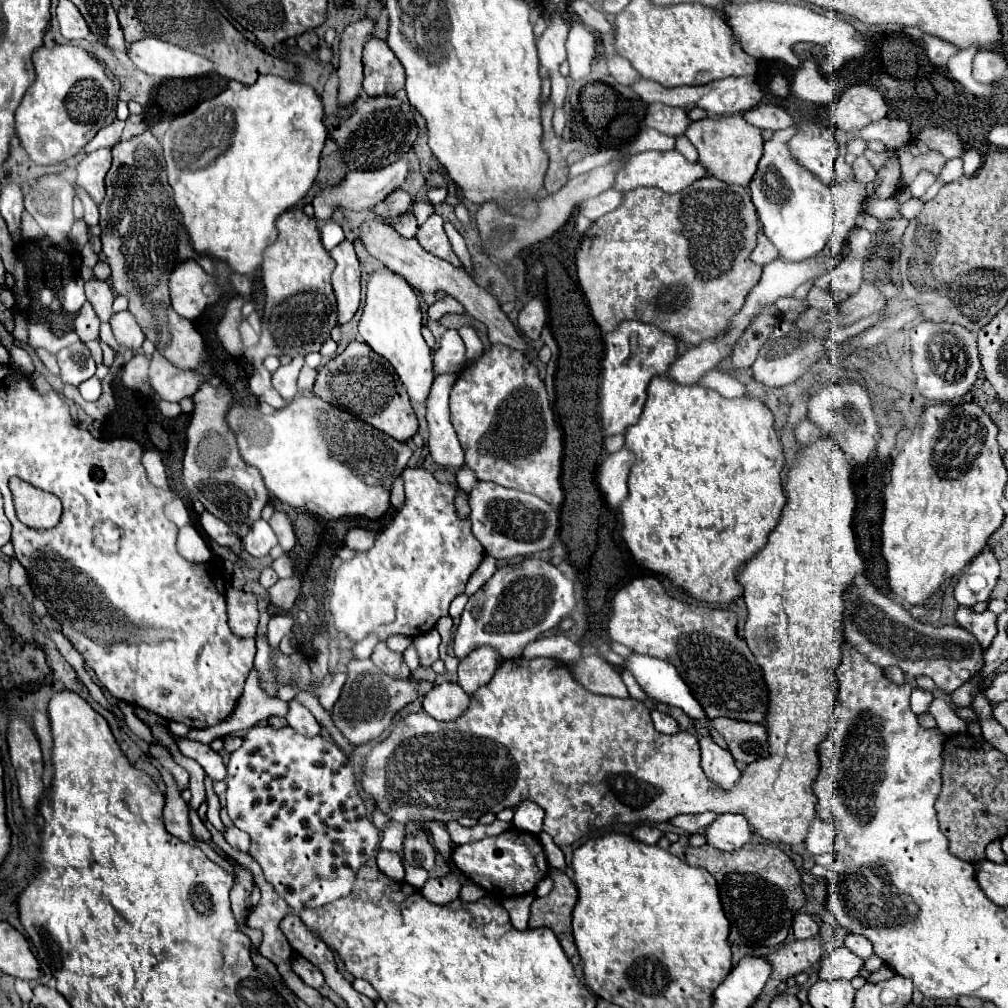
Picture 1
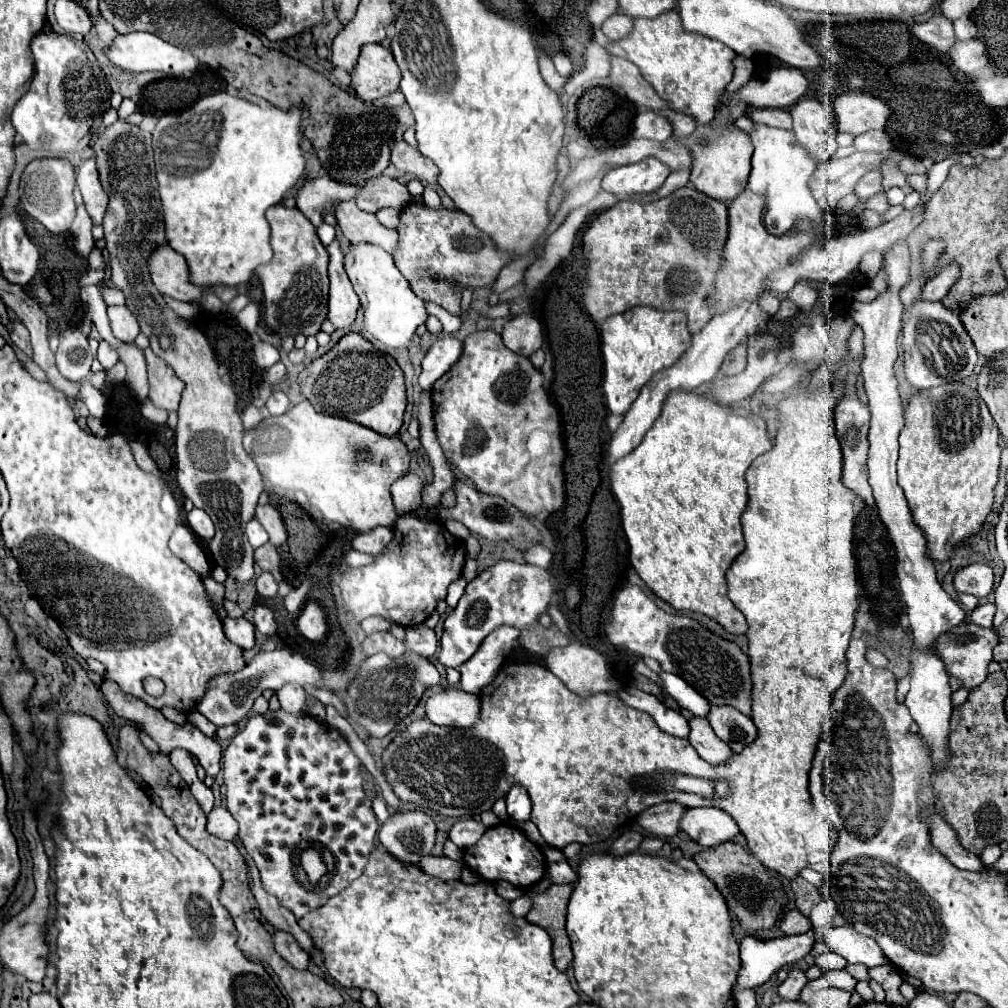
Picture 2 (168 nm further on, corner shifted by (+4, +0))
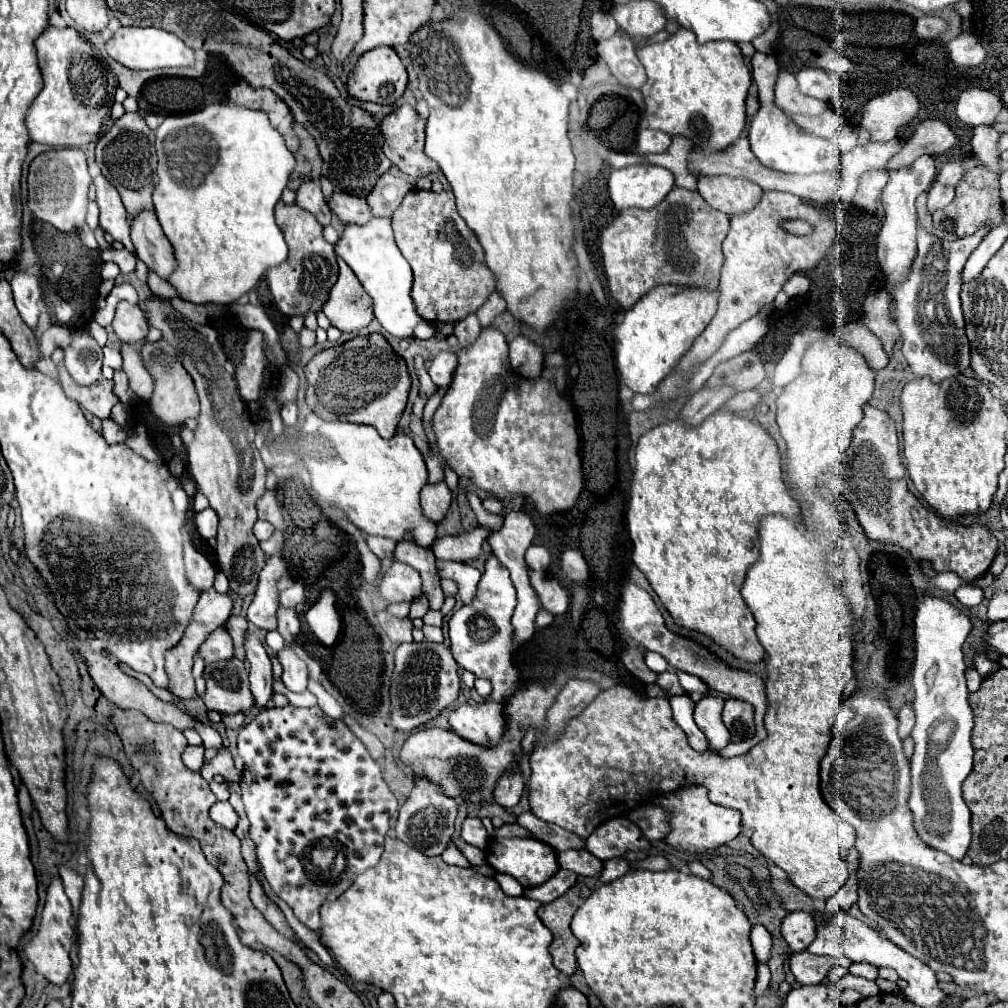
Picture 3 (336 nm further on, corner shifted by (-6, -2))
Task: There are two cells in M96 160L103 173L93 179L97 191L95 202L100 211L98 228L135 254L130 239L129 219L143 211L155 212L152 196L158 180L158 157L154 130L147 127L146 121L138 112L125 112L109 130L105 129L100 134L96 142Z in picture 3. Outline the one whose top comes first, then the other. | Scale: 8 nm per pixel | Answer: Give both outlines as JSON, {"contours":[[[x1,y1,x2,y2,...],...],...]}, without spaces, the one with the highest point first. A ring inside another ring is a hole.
{"contours":[[[125,112,109,130,100,134,96,142,96,160,103,177,119,192,129,219,143,211,155,212,152,198,158,180,155,133,138,112]],[[102,175,95,177,93,183,96,188,95,202,100,215,98,228,108,233,114,240,121,242,125,249,135,254,133,242,130,239,130,222,117,189]]]}

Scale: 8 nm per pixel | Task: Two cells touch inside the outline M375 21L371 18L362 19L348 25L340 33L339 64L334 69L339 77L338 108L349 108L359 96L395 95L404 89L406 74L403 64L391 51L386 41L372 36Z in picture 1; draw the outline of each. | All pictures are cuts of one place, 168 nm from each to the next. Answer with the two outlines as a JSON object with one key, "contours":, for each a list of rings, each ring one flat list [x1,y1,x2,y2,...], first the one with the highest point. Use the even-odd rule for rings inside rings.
{"contours":[[[362,19,348,25,340,33,339,64,334,69,339,77,338,108,349,108,359,97,363,96,364,66,362,53,365,42,372,37,375,21]],[[372,36,365,42,362,53,364,66,363,95,395,95,404,89,406,74,403,64,386,41]]]}

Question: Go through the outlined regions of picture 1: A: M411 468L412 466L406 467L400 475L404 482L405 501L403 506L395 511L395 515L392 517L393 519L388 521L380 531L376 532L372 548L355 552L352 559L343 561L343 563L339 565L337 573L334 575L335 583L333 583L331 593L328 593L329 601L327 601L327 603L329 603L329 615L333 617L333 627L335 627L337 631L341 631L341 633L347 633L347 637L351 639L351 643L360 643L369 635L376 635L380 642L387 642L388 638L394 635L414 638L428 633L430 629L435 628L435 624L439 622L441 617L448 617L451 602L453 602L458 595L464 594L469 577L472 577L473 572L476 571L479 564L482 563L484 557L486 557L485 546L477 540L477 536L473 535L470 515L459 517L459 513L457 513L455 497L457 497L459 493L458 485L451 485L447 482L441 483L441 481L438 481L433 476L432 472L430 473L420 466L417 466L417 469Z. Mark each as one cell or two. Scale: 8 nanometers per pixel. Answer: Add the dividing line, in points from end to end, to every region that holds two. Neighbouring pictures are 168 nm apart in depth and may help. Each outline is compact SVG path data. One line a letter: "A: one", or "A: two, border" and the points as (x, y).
A: one

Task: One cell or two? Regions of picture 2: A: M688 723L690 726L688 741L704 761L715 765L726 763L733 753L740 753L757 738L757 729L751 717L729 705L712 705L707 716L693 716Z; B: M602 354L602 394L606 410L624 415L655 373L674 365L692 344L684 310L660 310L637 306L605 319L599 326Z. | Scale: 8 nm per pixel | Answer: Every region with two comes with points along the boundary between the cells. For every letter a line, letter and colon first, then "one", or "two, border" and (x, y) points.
A: two, border (706, 716), (712, 730), (733, 752)
B: one

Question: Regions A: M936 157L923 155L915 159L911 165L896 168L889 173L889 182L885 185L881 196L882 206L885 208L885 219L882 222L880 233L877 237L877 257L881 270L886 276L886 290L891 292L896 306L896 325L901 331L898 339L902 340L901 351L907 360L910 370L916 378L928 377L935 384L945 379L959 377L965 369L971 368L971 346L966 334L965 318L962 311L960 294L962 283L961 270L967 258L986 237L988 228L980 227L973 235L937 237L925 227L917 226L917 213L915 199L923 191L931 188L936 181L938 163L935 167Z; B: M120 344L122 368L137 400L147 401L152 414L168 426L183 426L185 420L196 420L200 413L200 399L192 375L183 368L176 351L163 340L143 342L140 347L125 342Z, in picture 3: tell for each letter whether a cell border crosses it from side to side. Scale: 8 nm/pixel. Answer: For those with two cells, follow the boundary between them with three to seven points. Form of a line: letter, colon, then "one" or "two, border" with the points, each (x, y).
A: two, border (918, 227), (915, 257), (911, 262), (910, 271), (890, 291)
B: two, border (140, 346), (139, 354), (145, 369), (152, 376), (154, 385), (147, 402)

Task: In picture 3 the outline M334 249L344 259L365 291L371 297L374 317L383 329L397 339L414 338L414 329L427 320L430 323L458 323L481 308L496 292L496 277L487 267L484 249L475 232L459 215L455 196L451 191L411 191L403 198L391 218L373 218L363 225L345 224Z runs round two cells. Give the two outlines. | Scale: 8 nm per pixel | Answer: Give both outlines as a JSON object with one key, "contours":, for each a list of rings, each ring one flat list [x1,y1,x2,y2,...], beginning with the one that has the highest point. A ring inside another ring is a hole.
{"contours":[[[411,191,390,218,394,241,413,274,411,297,423,320,458,323,481,308,496,292,496,277,487,267,484,249,475,232,459,215,451,191]],[[373,218,363,225,345,224,344,230,340,234,340,239,335,244,334,249,338,258,344,259,347,265,351,267,353,273,365,291,371,297,374,317,381,323,383,329,388,331,397,339,414,338,414,329,423,322,423,316,417,312,417,307,411,297,411,289,413,285,413,274,409,263,407,263,401,251,399,251,394,241,394,232,390,218]]]}

